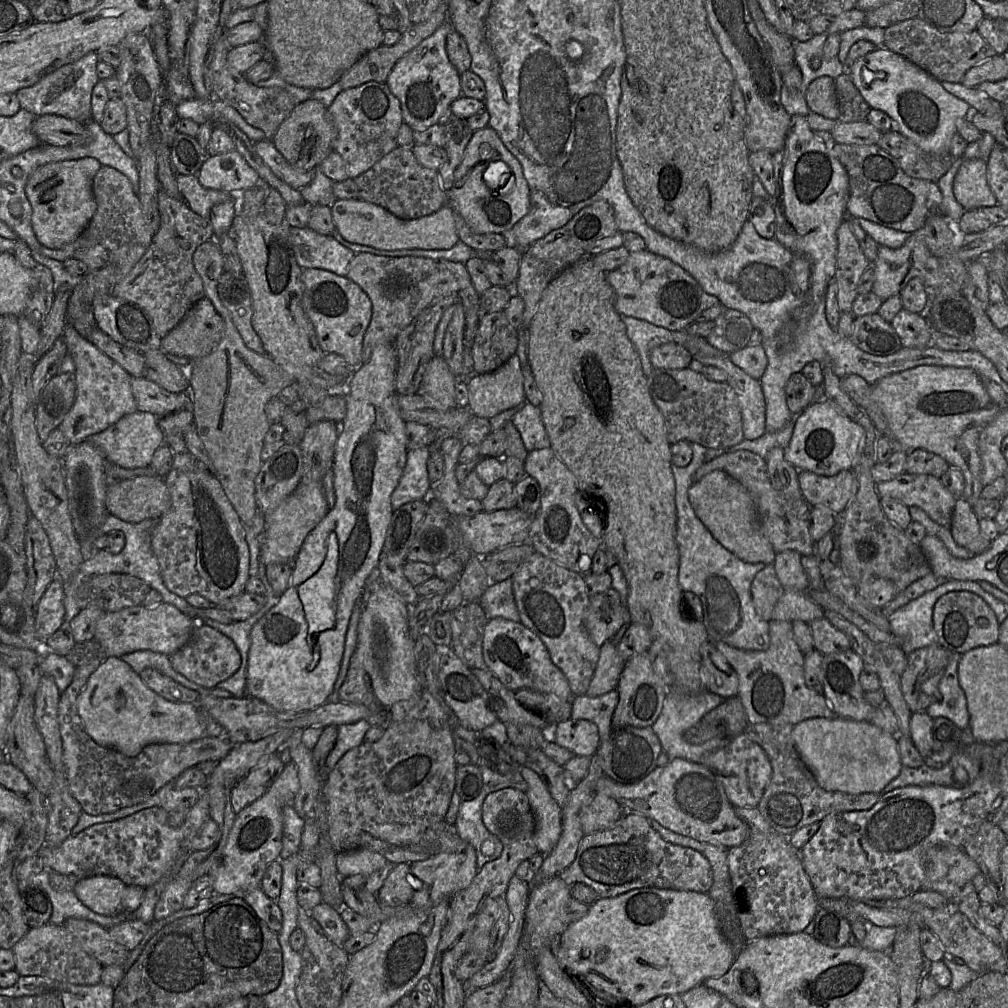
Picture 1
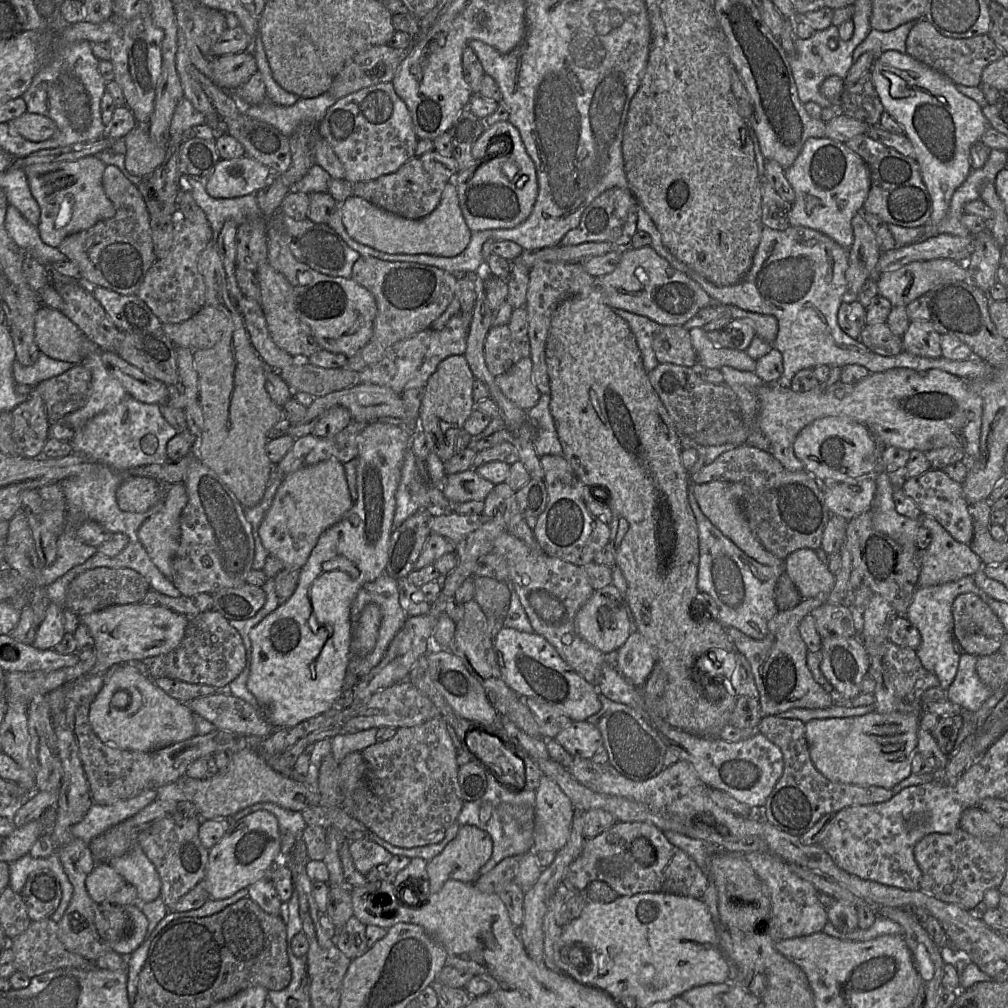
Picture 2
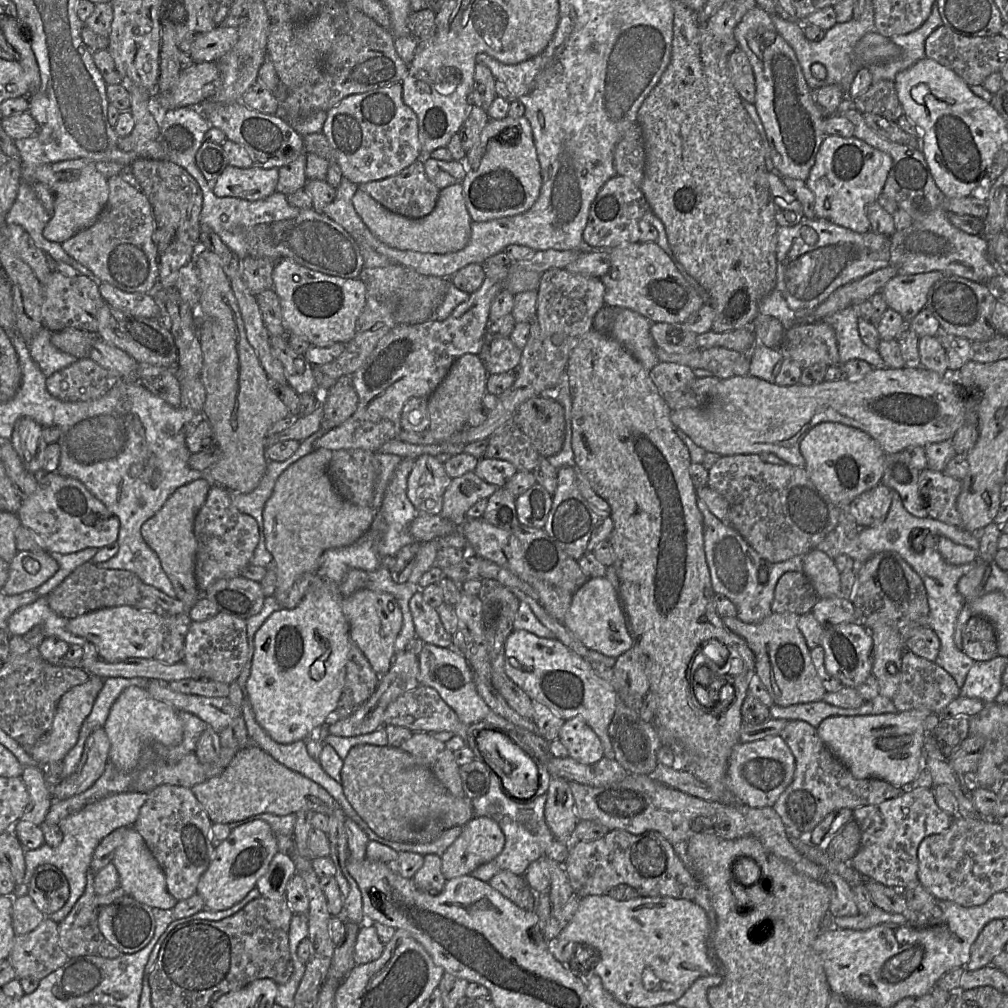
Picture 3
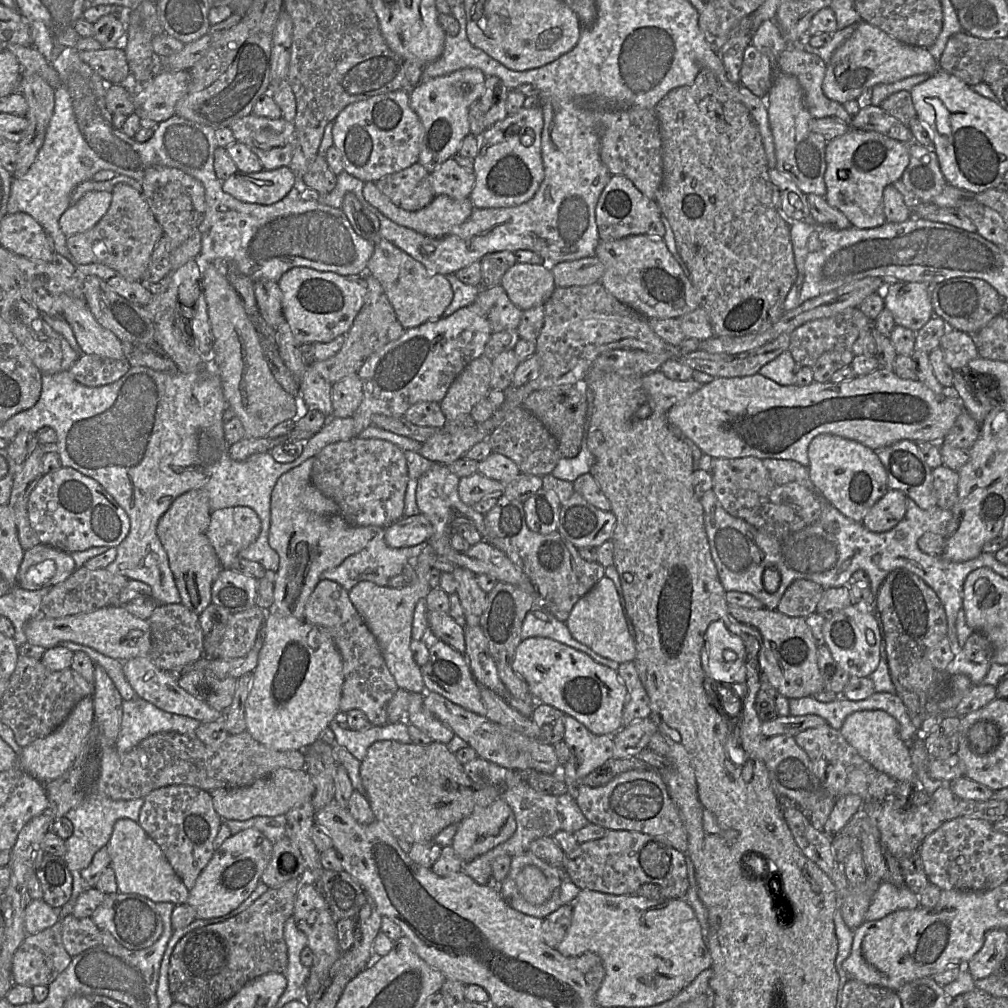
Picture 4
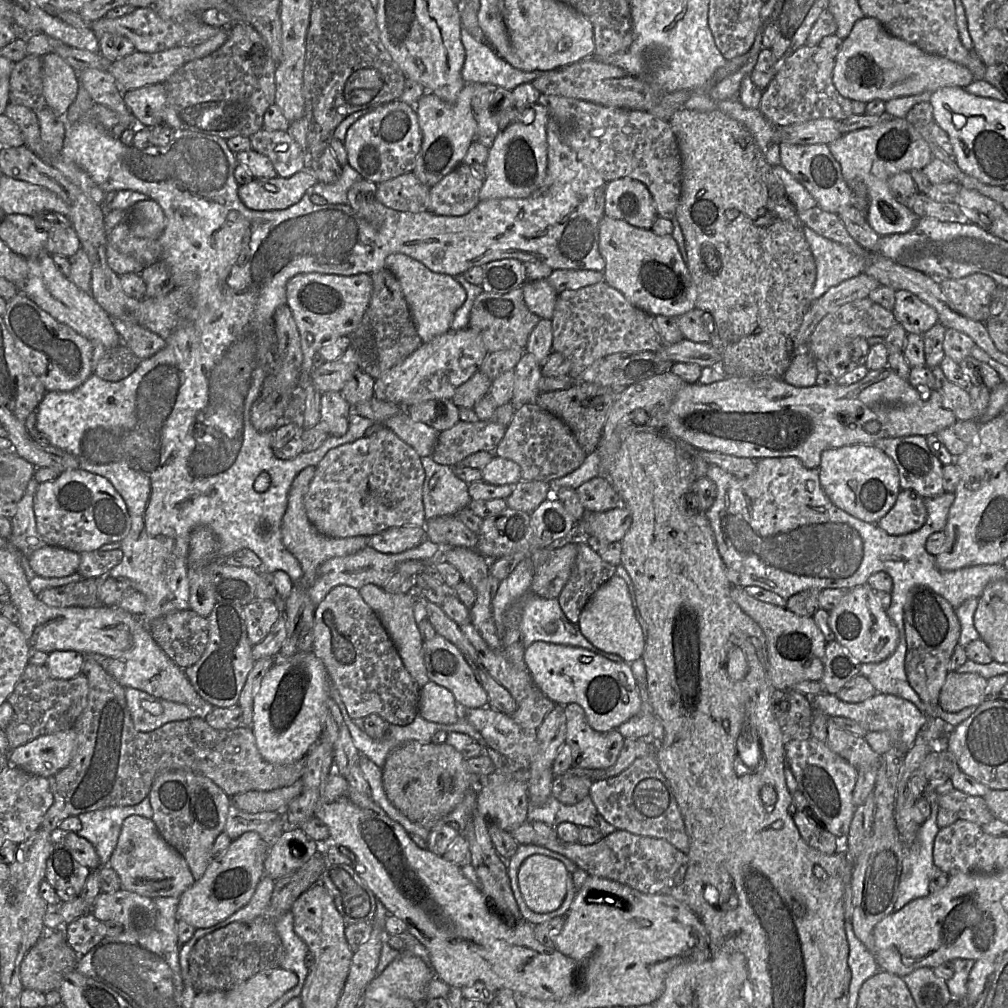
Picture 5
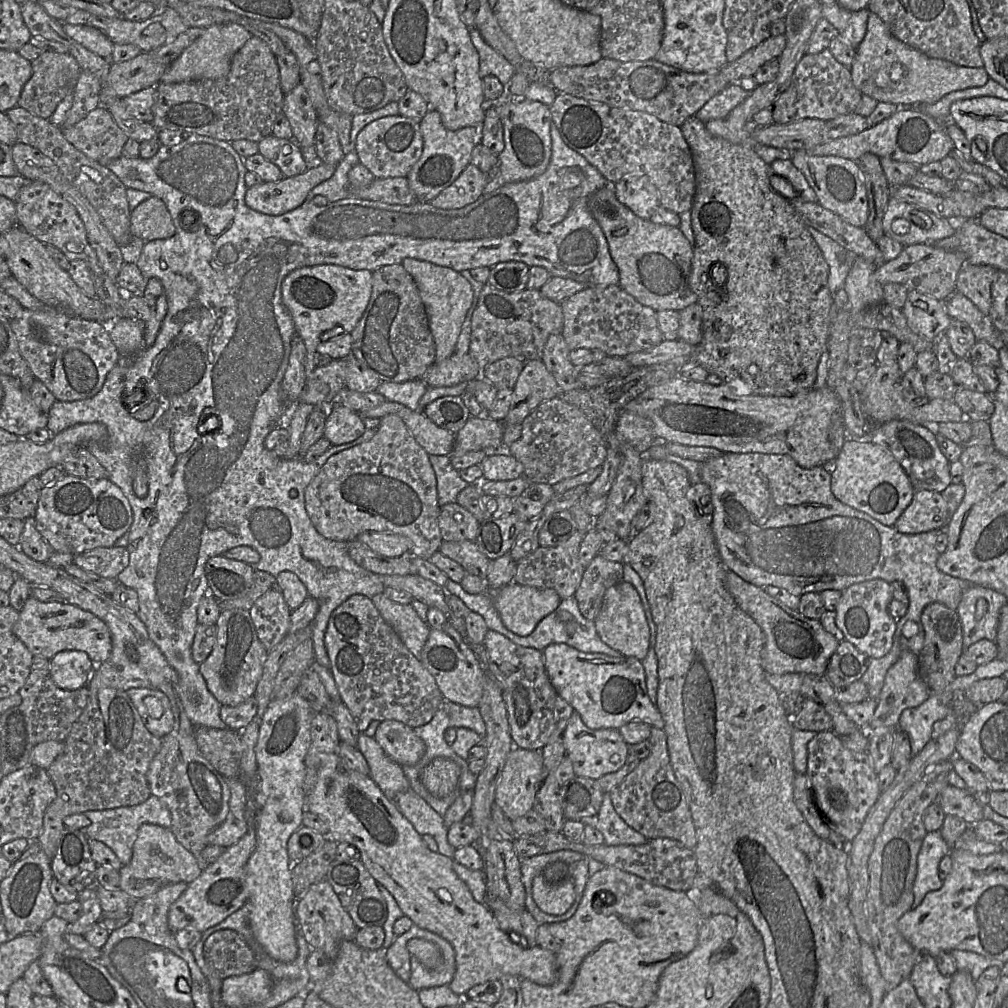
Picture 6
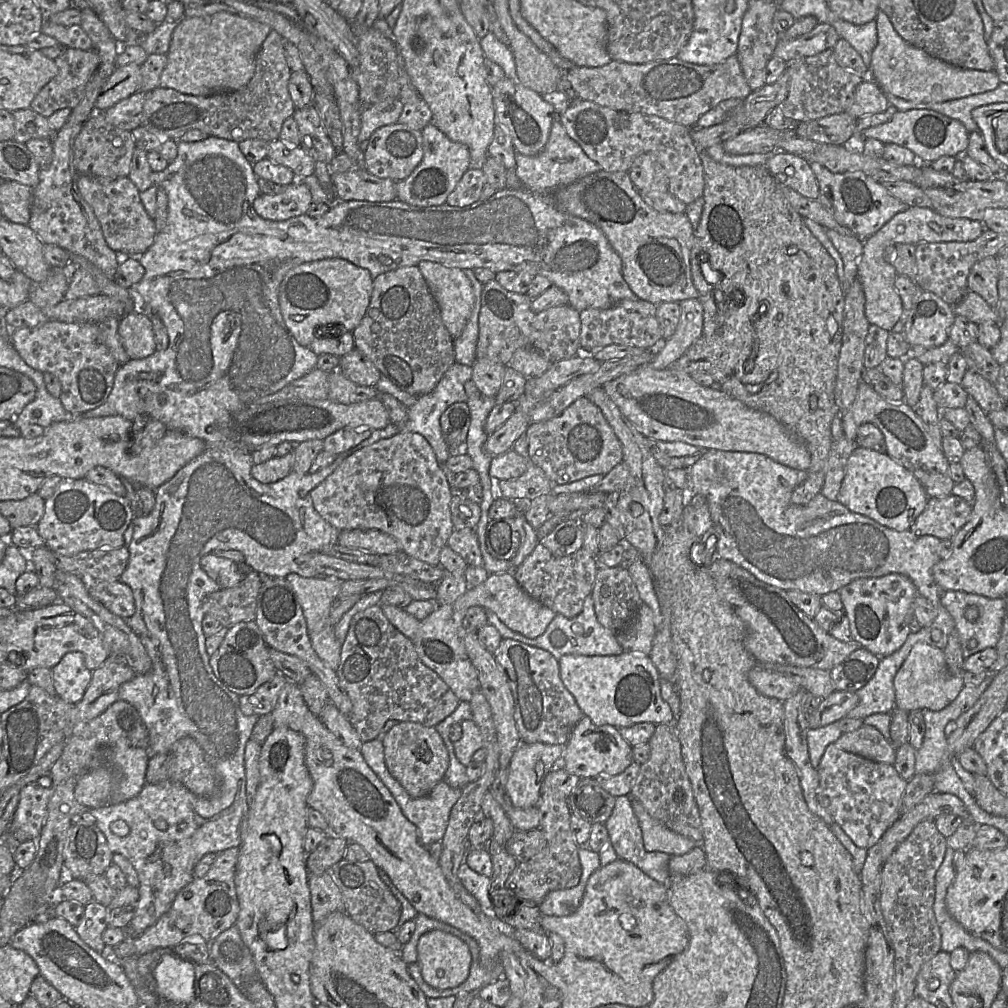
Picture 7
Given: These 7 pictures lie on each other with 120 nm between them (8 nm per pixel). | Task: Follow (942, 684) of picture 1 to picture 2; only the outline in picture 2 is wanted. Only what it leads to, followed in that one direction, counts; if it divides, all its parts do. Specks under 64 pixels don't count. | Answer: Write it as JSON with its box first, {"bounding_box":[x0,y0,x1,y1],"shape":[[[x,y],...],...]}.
{"bounding_box":[946,652,993,713],"shape":[[[965,652],[961,654],[955,679],[946,690],[948,700],[972,713],[978,711],[993,693],[977,674],[977,658]]]}

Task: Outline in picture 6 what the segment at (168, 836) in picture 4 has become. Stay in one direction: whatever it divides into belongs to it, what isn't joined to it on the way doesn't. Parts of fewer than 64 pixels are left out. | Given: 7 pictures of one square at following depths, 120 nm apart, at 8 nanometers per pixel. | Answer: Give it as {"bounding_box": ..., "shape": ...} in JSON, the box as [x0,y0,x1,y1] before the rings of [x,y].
{"bounding_box":[147,682,230,871],"shape":[[[169,682],[152,687],[162,691],[170,701],[174,717],[172,731],[162,738],[159,752],[150,763],[147,781],[151,795],[156,796],[171,814],[171,832],[177,841],[195,857],[201,871],[208,864],[202,858],[208,835],[226,818],[230,789],[223,776],[201,755],[194,735],[194,725],[187,717],[178,693]]]}

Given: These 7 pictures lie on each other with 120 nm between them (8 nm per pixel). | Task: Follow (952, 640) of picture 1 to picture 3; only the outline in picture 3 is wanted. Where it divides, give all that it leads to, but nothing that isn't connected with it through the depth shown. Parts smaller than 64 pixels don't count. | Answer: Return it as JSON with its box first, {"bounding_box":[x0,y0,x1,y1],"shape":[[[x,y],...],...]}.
{"bounding_box":[962,615,998,661],"shape":[[[971,615],[963,630],[962,642],[962,651],[974,661],[987,661],[998,655],[994,626],[980,615]]]}

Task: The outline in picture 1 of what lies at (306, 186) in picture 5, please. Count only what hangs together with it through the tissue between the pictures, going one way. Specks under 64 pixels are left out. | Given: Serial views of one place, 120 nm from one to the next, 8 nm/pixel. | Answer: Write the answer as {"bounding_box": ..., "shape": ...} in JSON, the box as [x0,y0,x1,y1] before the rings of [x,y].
{"bounding_box":[196,149,262,196],"shape":[[[236,149],[210,155],[196,177],[203,187],[234,196],[260,185],[262,181],[259,174]]]}

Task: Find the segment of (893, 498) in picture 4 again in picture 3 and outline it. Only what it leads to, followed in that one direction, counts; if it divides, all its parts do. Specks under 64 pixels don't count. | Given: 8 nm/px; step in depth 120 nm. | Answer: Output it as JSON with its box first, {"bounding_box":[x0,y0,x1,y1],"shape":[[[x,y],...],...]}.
{"bounding_box":[849,483,892,527],"shape":[[[882,483],[865,491],[849,505],[849,511],[859,527],[868,527],[882,522],[890,509],[892,489]]]}

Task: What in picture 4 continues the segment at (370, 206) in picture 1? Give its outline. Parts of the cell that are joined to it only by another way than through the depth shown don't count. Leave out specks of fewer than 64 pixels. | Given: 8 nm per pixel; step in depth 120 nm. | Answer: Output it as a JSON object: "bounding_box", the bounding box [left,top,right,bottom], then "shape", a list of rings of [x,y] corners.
{"bounding_box":[362,182,474,237],"shape":[[[365,182],[362,195],[371,206],[393,222],[430,237],[441,237],[448,234],[455,227],[462,224],[471,215],[474,209],[470,198],[456,200],[441,194],[436,195],[432,202],[424,208],[417,211],[407,211],[395,206],[388,197],[378,190],[375,182]]]}

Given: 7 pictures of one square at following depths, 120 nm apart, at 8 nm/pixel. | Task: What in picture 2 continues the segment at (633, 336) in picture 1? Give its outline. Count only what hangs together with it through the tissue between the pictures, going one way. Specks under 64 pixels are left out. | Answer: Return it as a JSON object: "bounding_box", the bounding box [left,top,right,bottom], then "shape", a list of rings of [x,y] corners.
{"bounding_box":[613,309,662,372],"shape":[[[622,309],[613,310],[628,323],[640,349],[643,366],[647,372],[652,371],[659,364],[653,350],[652,342],[662,325],[646,316]]]}

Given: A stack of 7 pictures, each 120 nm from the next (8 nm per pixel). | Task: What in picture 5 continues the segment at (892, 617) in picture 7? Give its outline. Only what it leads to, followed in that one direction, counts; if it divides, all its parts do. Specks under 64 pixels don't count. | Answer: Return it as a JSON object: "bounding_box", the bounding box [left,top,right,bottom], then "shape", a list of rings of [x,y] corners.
{"bounding_box":[828,584,899,664],"shape":[[[867,584],[845,594],[838,605],[829,612],[828,625],[839,642],[861,664],[879,663],[896,649],[899,630],[881,606],[875,591]]]}

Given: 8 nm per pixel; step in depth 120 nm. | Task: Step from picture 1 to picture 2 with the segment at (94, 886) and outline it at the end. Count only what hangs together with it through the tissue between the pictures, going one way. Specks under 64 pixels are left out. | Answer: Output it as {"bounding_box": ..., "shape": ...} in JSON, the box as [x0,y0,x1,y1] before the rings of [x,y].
{"bounding_box":[85,864,126,905],"shape":[[[96,864],[85,880],[89,896],[99,905],[106,904],[107,899],[126,884],[110,864]]]}

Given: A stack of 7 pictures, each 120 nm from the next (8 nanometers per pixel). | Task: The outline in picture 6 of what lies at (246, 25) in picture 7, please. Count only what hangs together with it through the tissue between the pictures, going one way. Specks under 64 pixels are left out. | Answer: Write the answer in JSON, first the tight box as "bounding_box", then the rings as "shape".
{"bounding_box":[160,23,253,83],"shape":[[[238,23],[218,24],[205,28],[172,63],[162,75],[160,83],[180,83],[198,79],[217,79],[224,77],[230,70],[234,54],[253,35]]]}

